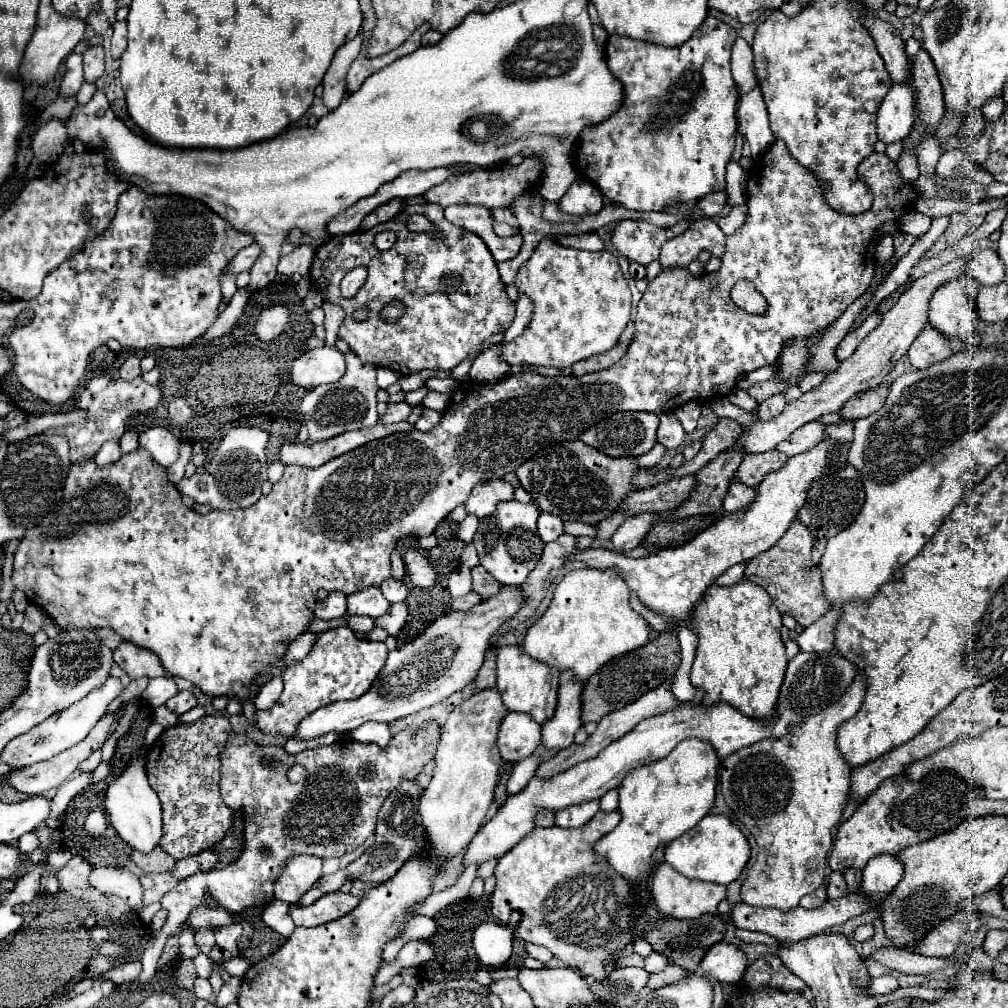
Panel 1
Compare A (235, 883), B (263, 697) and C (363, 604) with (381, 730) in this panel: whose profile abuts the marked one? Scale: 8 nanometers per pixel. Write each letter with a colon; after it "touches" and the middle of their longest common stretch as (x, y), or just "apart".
A: touches (372, 742)
B: apart
C: apart

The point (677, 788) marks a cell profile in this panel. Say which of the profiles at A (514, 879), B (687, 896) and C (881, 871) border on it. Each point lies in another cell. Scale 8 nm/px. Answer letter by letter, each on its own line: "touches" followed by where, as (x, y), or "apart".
A: touches (606, 860)
B: touches (651, 871)
C: apart

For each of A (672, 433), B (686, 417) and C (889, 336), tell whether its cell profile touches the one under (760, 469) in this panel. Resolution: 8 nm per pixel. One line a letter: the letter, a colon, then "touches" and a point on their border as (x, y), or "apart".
A: apart
B: apart
C: touches (759, 452)

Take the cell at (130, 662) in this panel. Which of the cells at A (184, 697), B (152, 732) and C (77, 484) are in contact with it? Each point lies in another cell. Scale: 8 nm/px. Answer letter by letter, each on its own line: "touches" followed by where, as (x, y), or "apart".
A: apart
B: apart
C: touches (149, 650)

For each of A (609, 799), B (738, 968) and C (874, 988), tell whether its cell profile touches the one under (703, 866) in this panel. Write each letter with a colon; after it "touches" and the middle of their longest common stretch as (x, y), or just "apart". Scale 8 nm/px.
A: apart
B: apart
C: apart

